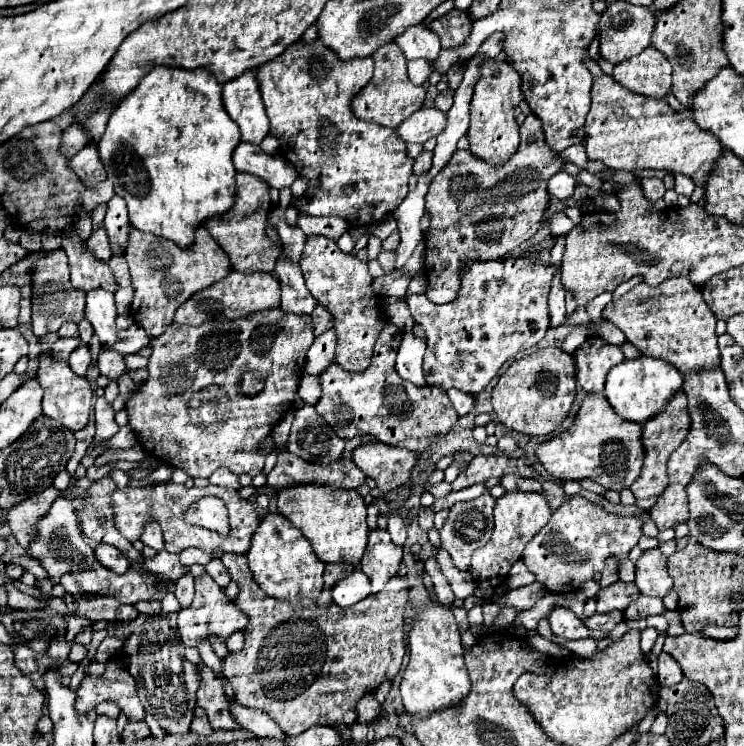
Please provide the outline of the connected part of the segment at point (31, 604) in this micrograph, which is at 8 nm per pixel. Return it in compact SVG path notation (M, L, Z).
M12 583L5 584L4 587L8 593L8 606L17 610L34 610L45 608L45 602L38 600L30 595L25 595L13 587Z

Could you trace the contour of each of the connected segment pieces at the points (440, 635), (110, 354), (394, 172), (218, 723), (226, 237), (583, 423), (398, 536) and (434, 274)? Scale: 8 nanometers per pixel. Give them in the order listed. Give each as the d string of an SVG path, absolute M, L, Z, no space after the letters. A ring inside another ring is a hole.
M423 584L409 590L409 604L417 610L417 614L409 630L409 664L401 680L401 698L407 712L427 716L439 708L459 704L459 700L469 694L471 682L463 664L463 644L451 608L431 600Z
M101 348L99 358L97 358L97 366L99 366L101 374L107 376L109 380L117 380L125 370L123 356L117 354L115 350L109 350L109 348Z
M315 38L311 42L293 42L279 58L273 58L271 62L265 62L255 68L255 78L261 88L261 98L265 102L265 110L271 122L269 134L275 136L281 142L283 156L295 166L295 170L309 180L307 196L319 198L317 206L305 206L307 214L313 216L339 216L351 224L375 224L383 220L389 212L393 212L399 202L407 194L407 180L411 176L413 158L407 154L405 142L395 134L395 130L363 122L353 116L351 112L351 98L361 90L369 78L373 76L373 58L353 58L353 60L341 60L333 50L329 50L321 38ZM309 58L325 58L329 62L329 68L333 74L317 82L309 74Z
M197 664L197 674L199 674L199 690L197 690L197 706L201 706L213 728L223 728L223 730L235 730L239 728L233 718L229 718L229 706L227 706L227 696L217 684L217 678L211 668L205 664Z
M241 174L235 176L235 204L231 210L227 210L221 216L209 218L203 222L203 226L209 230L209 234L217 240L217 244L225 250L225 254L231 260L231 266L241 272L273 272L273 262L279 256L279 250L273 248L273 244L265 238L265 226L267 226L267 212L271 206L269 188L265 182L253 174Z
M589 392L581 402L573 424L555 438L537 444L535 456L557 480L591 478L607 490L623 490L633 484L643 464L641 424L615 414L601 392Z
M389 514L387 516L387 530L391 534L391 540L399 546L405 544L405 538L407 538L407 522L403 516L399 514Z
M529 114L521 124L521 142L517 152L503 164L489 164L483 158L477 158L469 150L457 150L451 162L441 170L441 174L431 182L425 202L425 214L431 220L429 230L425 232L425 274L427 274L427 292L425 296L435 304L453 302L461 290L463 264L469 260L497 260L519 244L527 242L543 220L547 208L547 180L561 170L561 158L545 146L541 122L535 114Z

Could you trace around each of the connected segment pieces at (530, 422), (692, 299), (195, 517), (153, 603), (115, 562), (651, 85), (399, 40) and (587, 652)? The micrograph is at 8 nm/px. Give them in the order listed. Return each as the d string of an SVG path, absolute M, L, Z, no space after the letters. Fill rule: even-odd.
M543 348L523 356L517 362L511 362L491 392L491 404L497 420L509 430L523 432L527 436L549 436L569 414L575 392L577 380L571 354L563 352L561 348Z
M667 278L661 286L645 286L645 292L631 290L619 300L611 300L603 318L613 322L625 338L641 350L645 356L663 358L671 362L679 372L687 374L691 370L715 368L719 366L717 334L715 334L715 316L701 298L701 288L685 278Z
M215 496L199 498L199 502L195 500L187 508L183 518L189 524L211 528L211 530L217 530L219 534L227 534L229 532L229 518L227 518L225 504L221 502L221 498L215 498Z
M141 600L135 604L135 608L141 614L159 614L161 612L161 604L157 600Z
M99 544L99 546L95 548L95 556L97 556L97 560L99 560L103 566L107 566L109 570L113 570L113 572L117 572L117 574L125 574L125 570L129 570L129 560L127 560L127 556L125 556L121 550L117 550L115 546Z
M649 46L641 54L615 64L613 78L631 92L665 98L671 88L671 64L665 54Z
M423 24L407 28L403 34L395 38L395 44L401 48L407 60L417 60L417 58L435 60L437 54L441 52L437 34L433 34L433 30L429 30Z
M553 638L553 642L561 644L563 648L569 648L573 654L581 656L581 658L589 658L597 652L597 640L595 638L585 638L585 640L563 640L563 638Z

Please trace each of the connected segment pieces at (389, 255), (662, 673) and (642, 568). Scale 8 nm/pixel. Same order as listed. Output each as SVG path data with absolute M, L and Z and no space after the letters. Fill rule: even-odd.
M381 252L379 254L379 264L381 268L385 270L385 274L389 274L393 268L395 268L395 258L397 258L397 252Z
M667 652L659 654L659 672L657 672L657 678L659 678L659 684L663 684L663 686L679 684L683 680L681 666Z
M643 550L637 560L635 584L647 596L665 596L673 588L673 580L667 572L667 556L659 550Z

